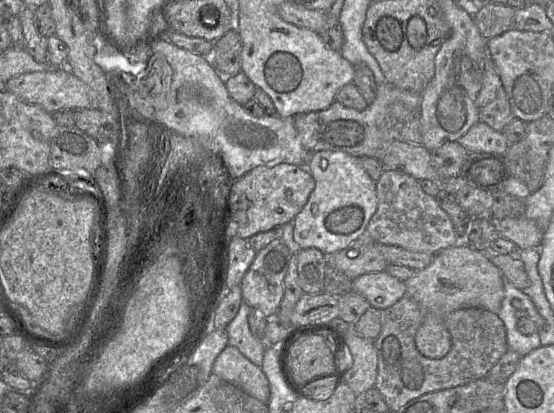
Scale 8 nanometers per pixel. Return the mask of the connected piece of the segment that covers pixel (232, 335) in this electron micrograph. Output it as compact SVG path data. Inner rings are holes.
M241 302L234 319L226 327L228 345L236 347L248 360L257 366L263 361L266 343L254 337L248 324L251 307Z

